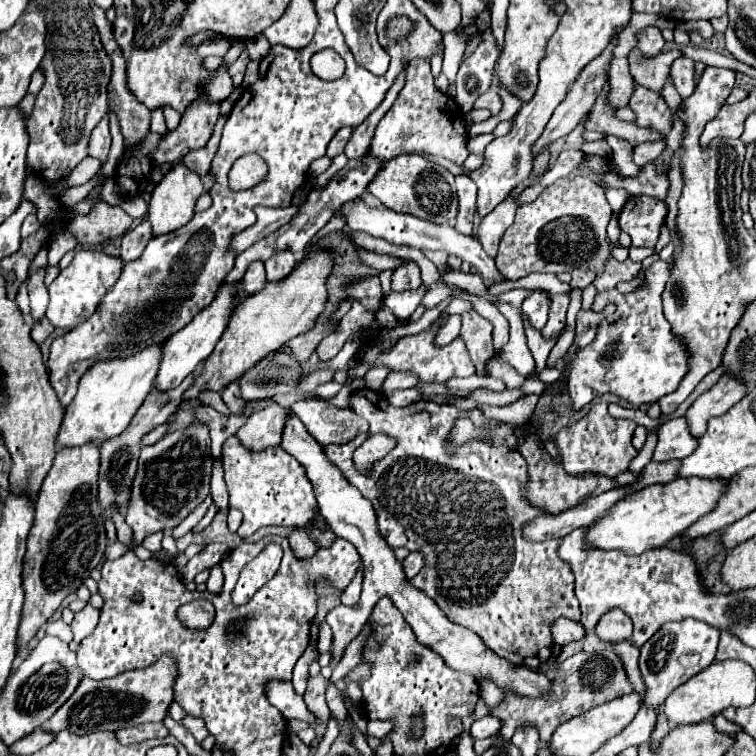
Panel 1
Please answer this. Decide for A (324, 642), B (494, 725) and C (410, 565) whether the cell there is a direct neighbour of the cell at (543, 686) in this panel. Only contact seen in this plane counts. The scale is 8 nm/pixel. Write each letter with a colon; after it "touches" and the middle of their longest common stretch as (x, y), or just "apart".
A: touches (331, 632)
B: apart
C: touches (404, 570)

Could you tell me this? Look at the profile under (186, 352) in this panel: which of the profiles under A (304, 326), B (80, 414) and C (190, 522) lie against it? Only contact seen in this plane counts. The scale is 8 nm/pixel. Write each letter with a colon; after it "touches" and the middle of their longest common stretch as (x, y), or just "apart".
A: touches (222, 332)
B: touches (158, 366)
C: apart

